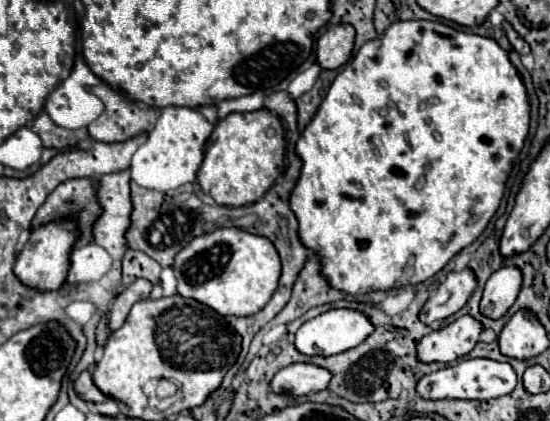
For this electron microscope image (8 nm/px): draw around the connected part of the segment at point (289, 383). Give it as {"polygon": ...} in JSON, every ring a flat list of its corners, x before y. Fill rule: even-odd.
{"polygon":[[297,362,285,366,275,374,275,378,271,380,271,390,277,394,291,392,293,396,301,396,301,394,325,390,329,382,331,382,329,370,323,370,321,366,309,362]]}

